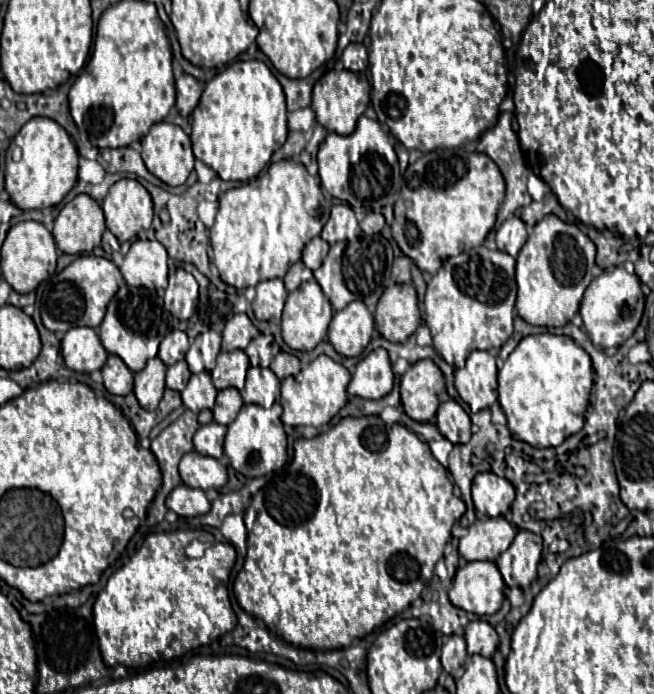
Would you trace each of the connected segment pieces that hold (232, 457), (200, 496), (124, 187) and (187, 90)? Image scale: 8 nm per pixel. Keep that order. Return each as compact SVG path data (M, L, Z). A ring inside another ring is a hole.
M274 403L270 409L258 405L244 405L238 417L228 425L228 433L224 439L224 455L228 457L230 465L244 477L254 479L268 475L272 471L282 469L284 463L288 461L288 445L280 413L282 409L278 403Z
M178 485L166 499L166 507L182 517L196 517L210 511L210 501L202 489L192 489L188 485Z
M136 179L116 181L110 187L102 209L106 215L106 227L120 243L132 239L142 229L150 229L154 217L152 197Z
M184 73L180 79L176 79L176 109L182 117L188 117L194 111L200 95L202 83L196 77Z

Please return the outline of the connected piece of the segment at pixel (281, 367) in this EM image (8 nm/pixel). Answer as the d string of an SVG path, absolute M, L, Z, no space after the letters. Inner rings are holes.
M278 353L270 365L270 369L278 375L278 379L290 377L290 375L298 375L300 373L300 361L296 355L290 353Z

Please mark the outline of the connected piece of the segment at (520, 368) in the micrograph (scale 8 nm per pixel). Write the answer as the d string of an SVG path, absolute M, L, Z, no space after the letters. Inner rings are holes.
M552 333L524 337L504 361L502 371L498 371L498 401L506 413L512 437L540 449L562 445L564 439L578 433L584 425L584 413L590 403L592 383L594 383L594 371L590 355L582 347L578 347L572 337Z

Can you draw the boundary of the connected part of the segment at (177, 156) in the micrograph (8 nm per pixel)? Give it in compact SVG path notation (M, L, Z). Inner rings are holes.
M154 123L142 139L142 159L152 175L166 185L182 185L194 169L190 137L174 123Z

